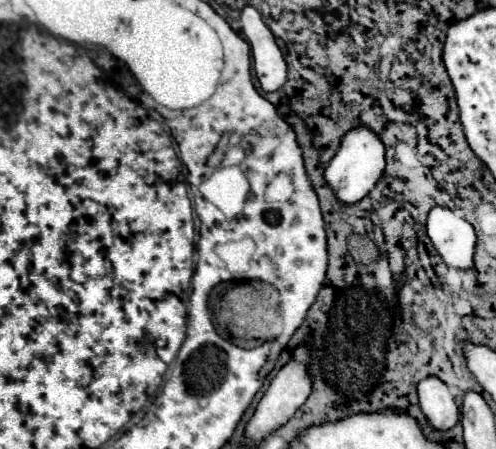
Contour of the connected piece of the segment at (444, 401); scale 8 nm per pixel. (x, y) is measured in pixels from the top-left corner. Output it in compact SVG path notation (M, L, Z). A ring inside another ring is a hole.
M427 377L419 383L419 407L427 421L437 431L447 431L459 421L459 409L449 393L449 387L437 377Z

